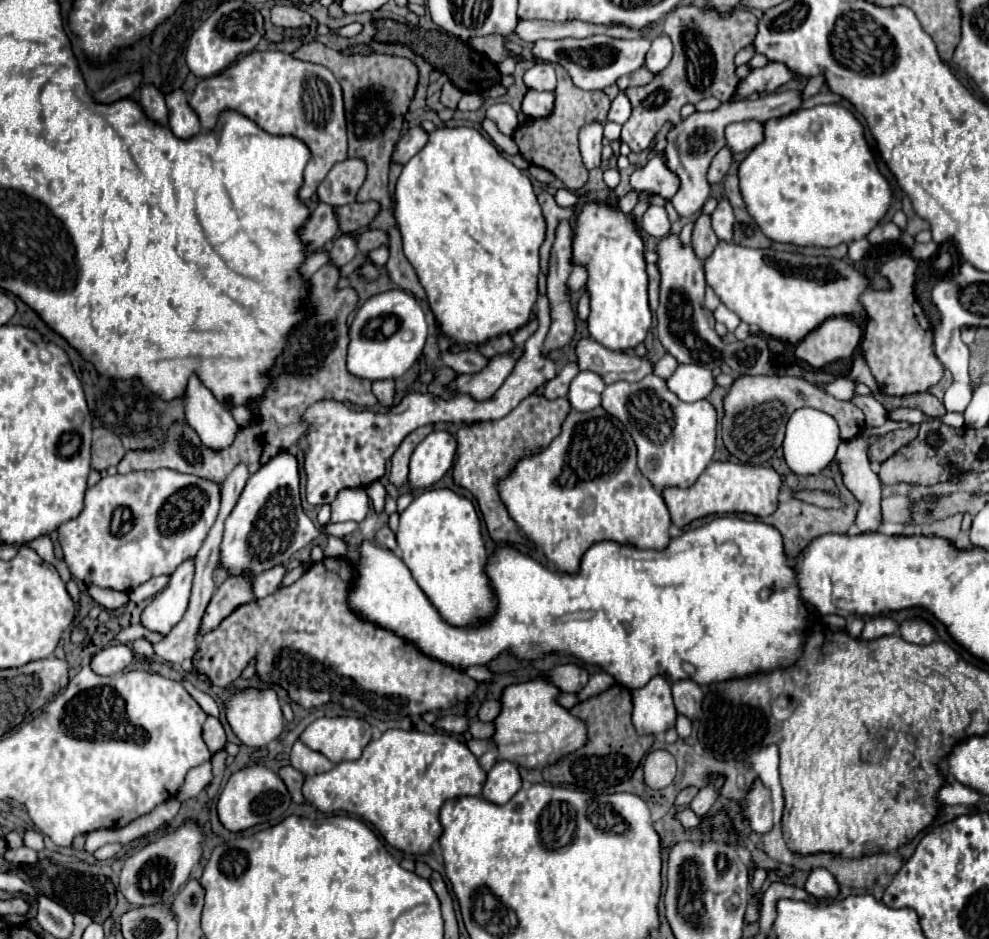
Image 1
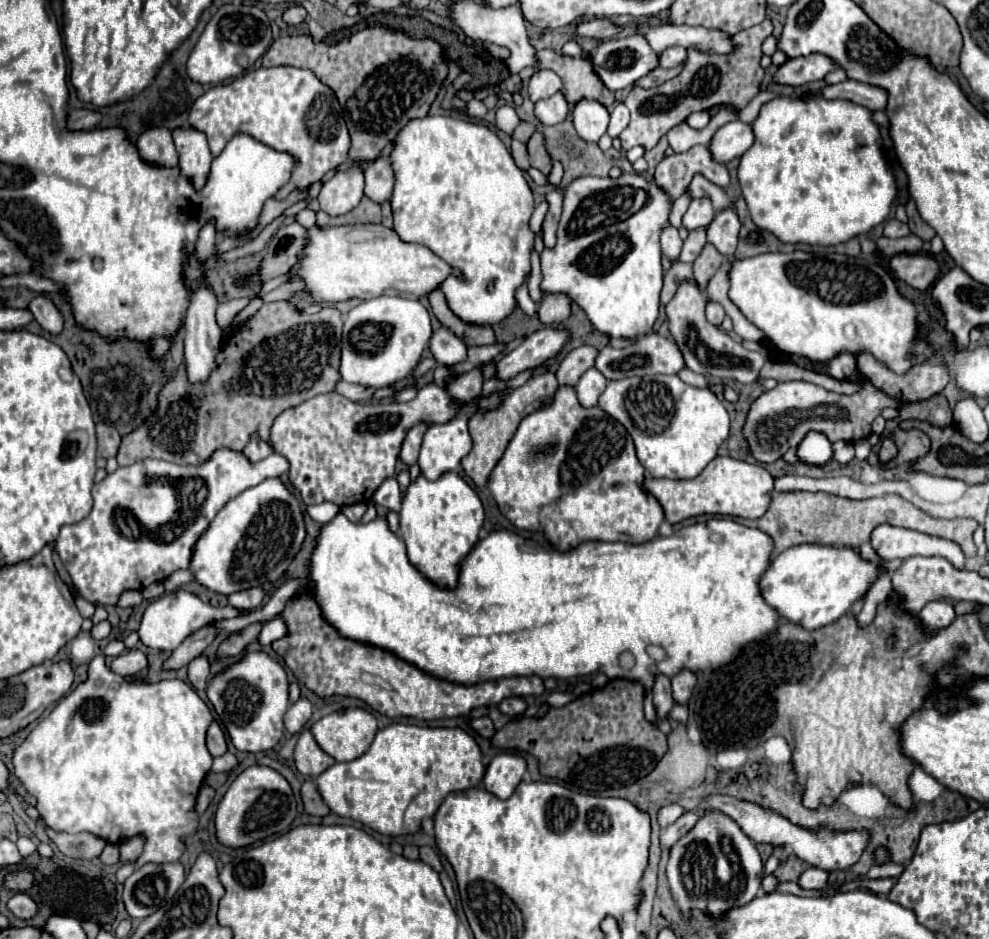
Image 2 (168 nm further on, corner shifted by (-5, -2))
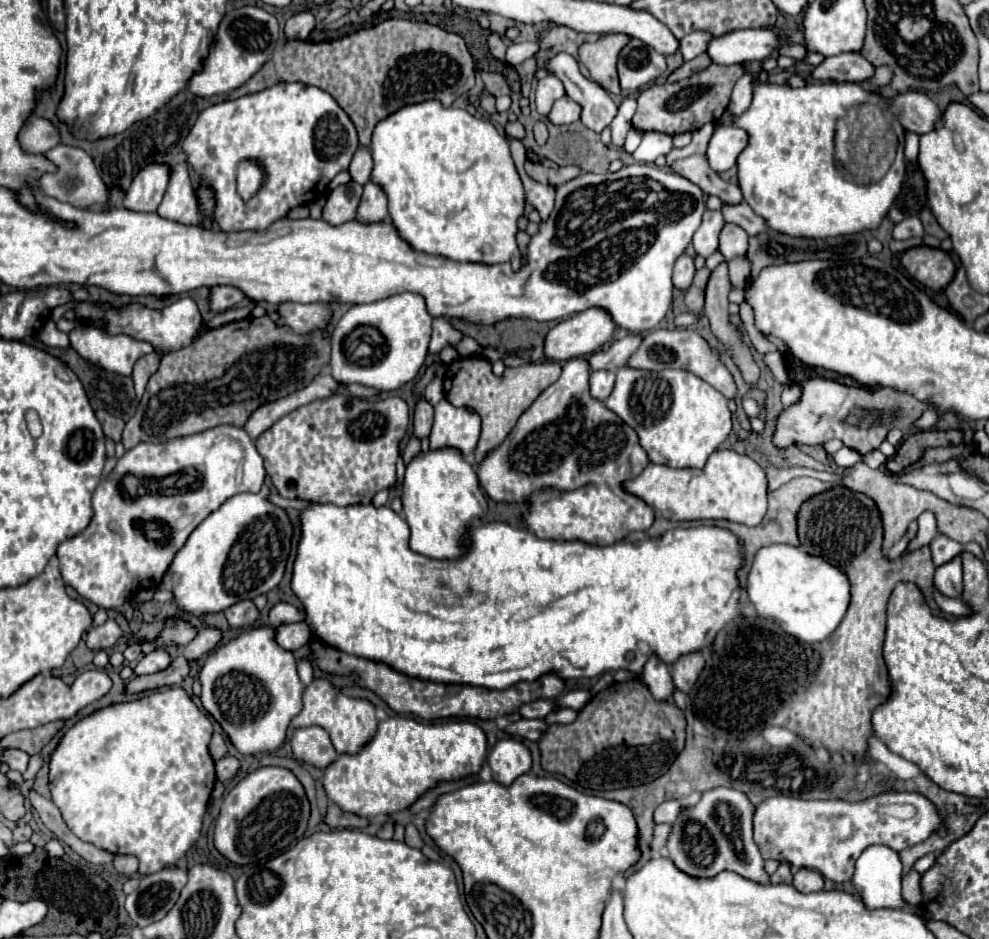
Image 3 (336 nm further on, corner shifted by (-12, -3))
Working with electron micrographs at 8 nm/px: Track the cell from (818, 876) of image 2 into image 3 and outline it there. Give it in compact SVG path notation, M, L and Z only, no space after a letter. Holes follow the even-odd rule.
M800 869L794 875L792 885L800 891L800 893L814 893L814 891L822 891L824 889L824 877L812 869Z

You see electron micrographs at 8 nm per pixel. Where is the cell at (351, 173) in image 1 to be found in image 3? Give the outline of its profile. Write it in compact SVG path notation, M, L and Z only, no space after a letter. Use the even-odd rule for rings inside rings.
M356 181L336 187L324 205L322 219L328 221L330 225L342 225L346 221L352 221L356 217L360 197L362 197L362 185Z

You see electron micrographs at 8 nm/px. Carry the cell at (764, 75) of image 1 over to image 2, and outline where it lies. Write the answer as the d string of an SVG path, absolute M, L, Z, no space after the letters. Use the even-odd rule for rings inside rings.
M811 54L807 58L787 60L775 74L775 82L787 86L805 86L815 80L823 80L829 72L839 66L825 54Z

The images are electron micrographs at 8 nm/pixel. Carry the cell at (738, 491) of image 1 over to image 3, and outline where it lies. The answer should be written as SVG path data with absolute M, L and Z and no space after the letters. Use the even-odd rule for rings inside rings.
M728 449L714 451L702 469L670 469L666 465L650 463L636 479L626 481L624 487L670 521L730 519L754 527L764 519L768 505L766 471L750 457Z

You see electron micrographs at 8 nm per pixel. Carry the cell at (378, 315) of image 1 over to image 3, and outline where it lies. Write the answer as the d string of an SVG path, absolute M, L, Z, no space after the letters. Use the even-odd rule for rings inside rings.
M400 293L382 301L352 305L332 331L330 371L338 383L358 383L394 391L412 381L424 365L432 335L432 315L418 293Z

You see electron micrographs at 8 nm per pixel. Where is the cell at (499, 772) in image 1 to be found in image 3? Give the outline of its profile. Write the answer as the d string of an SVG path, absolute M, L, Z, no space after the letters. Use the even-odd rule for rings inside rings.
M502 739L496 743L488 757L492 779L500 785L512 785L520 773L528 773L532 767L530 751L518 739Z

